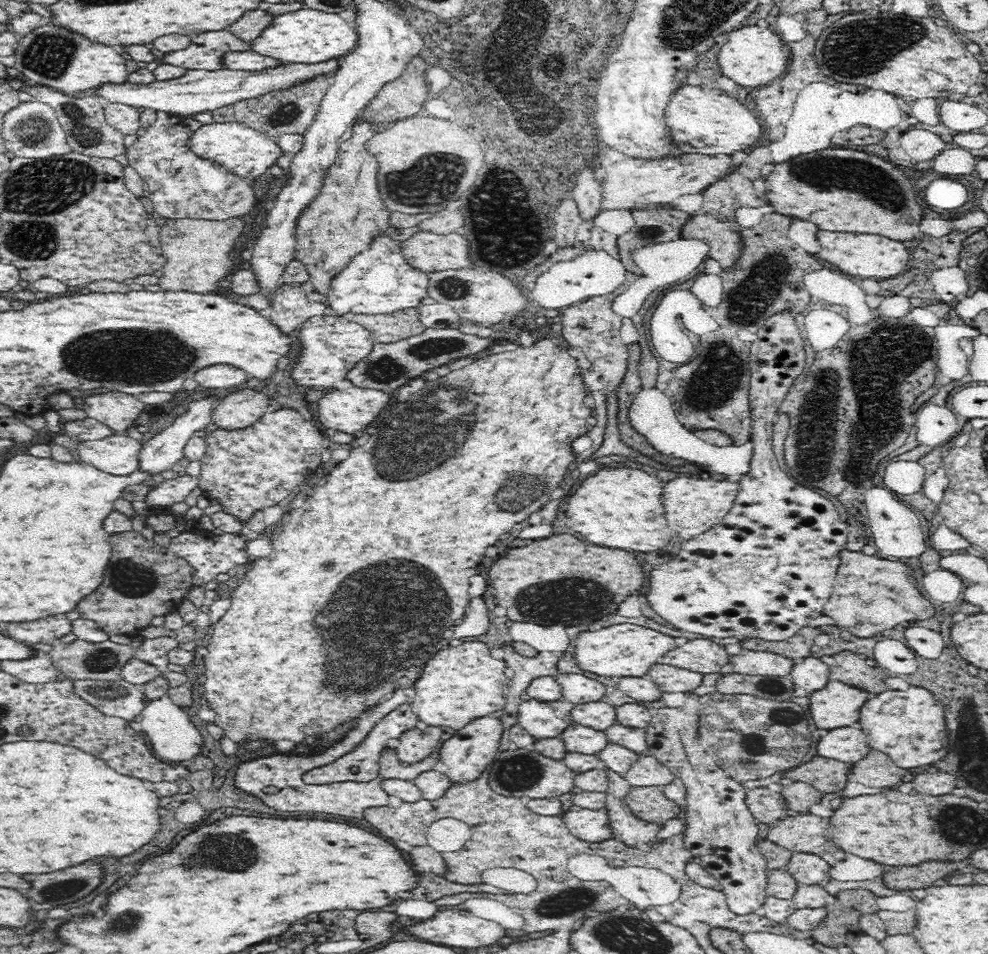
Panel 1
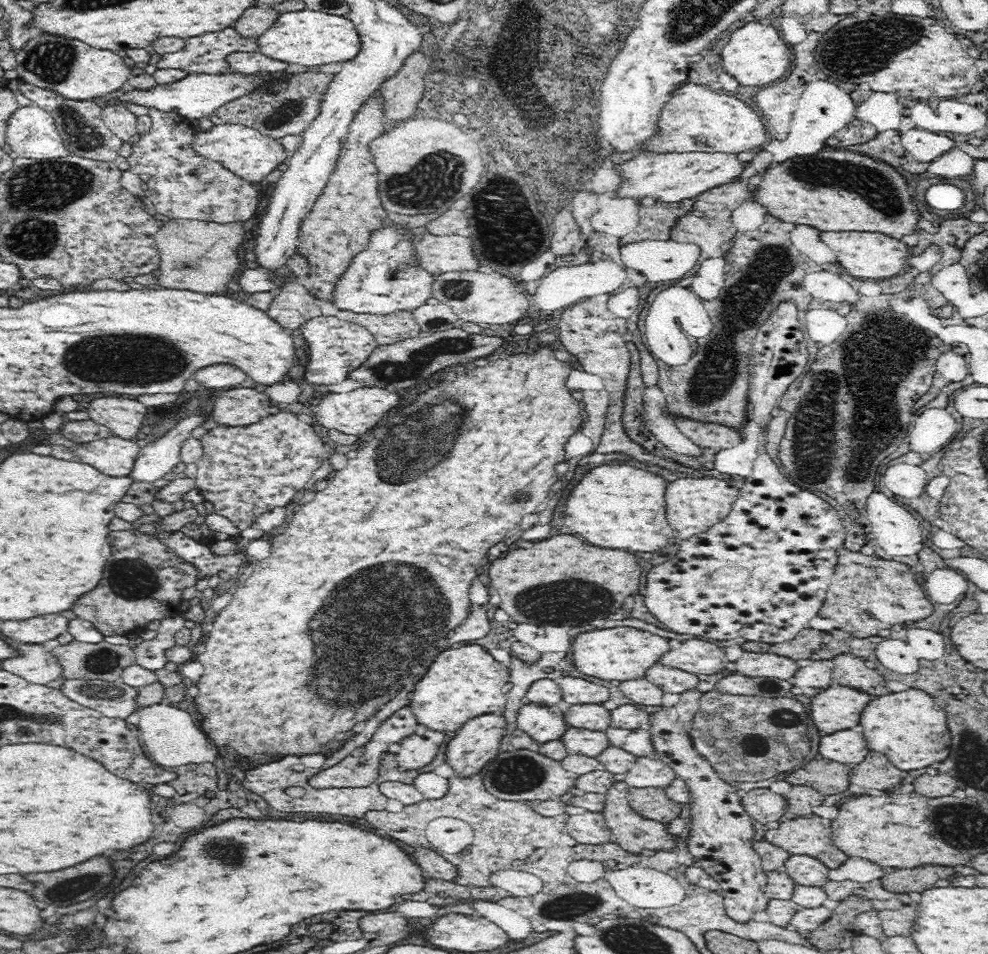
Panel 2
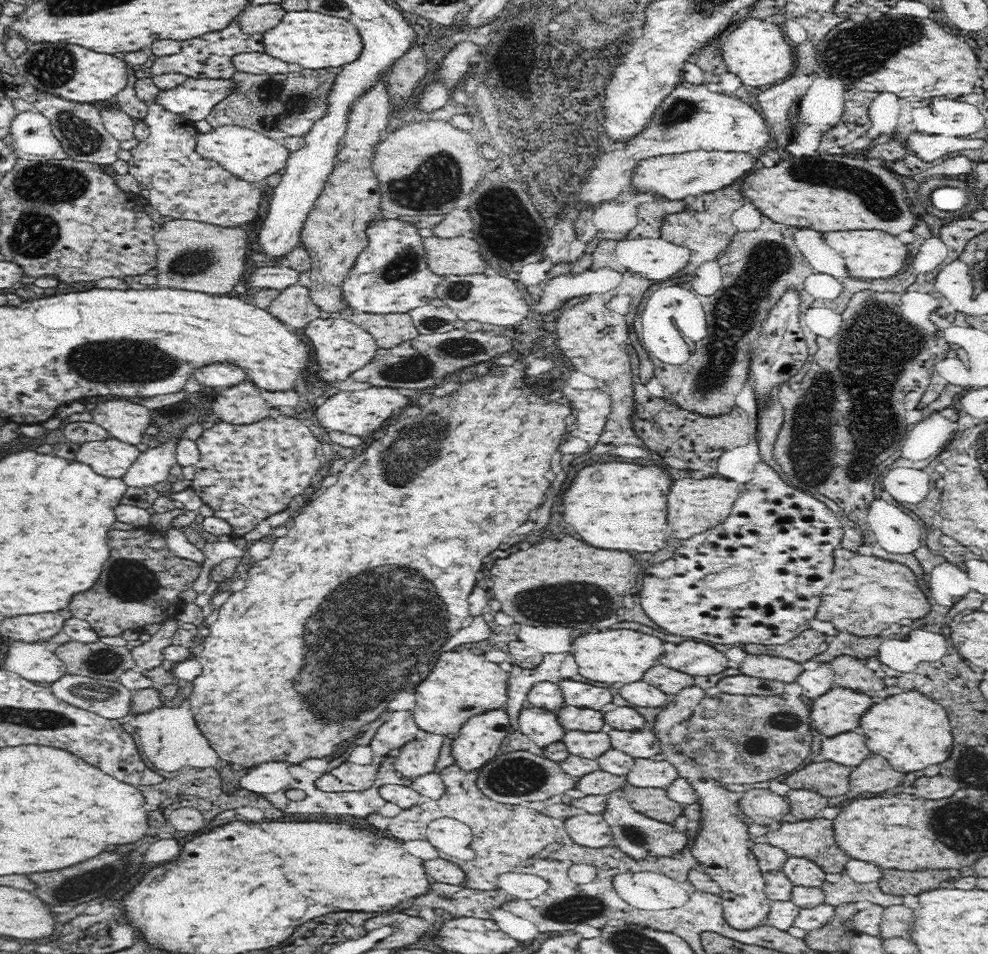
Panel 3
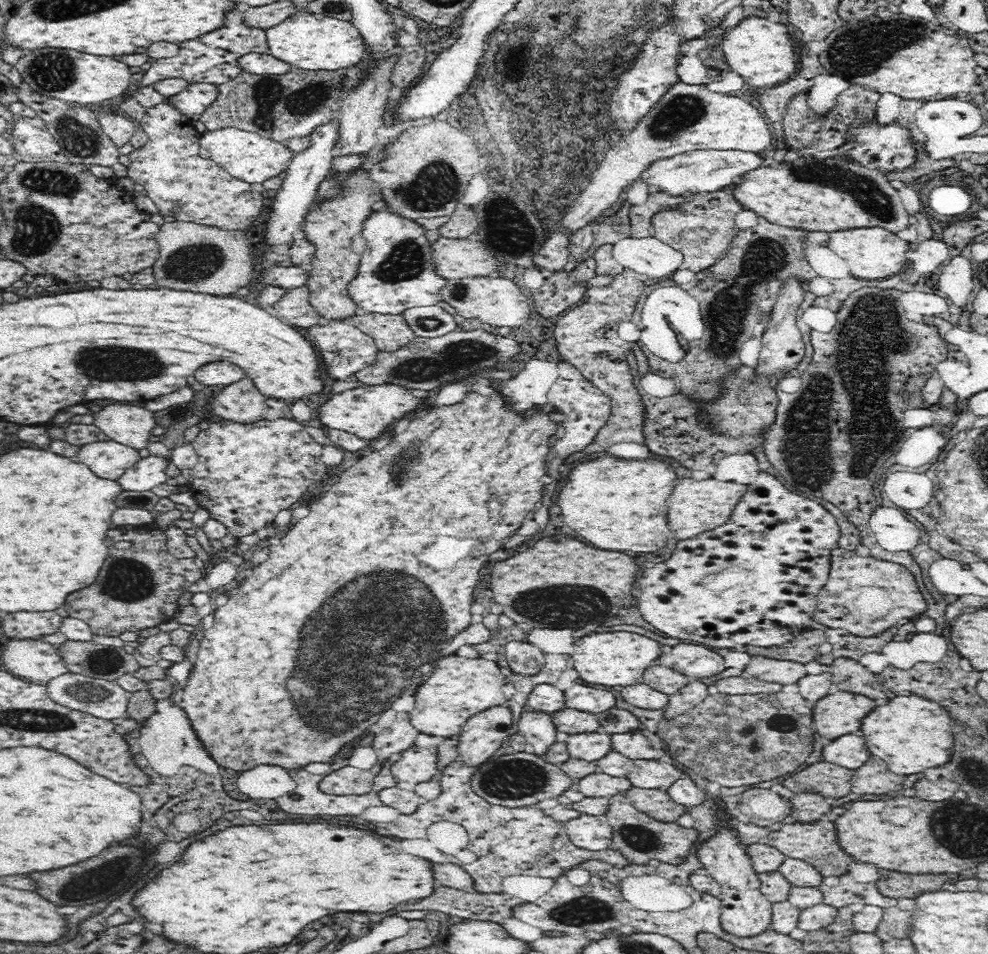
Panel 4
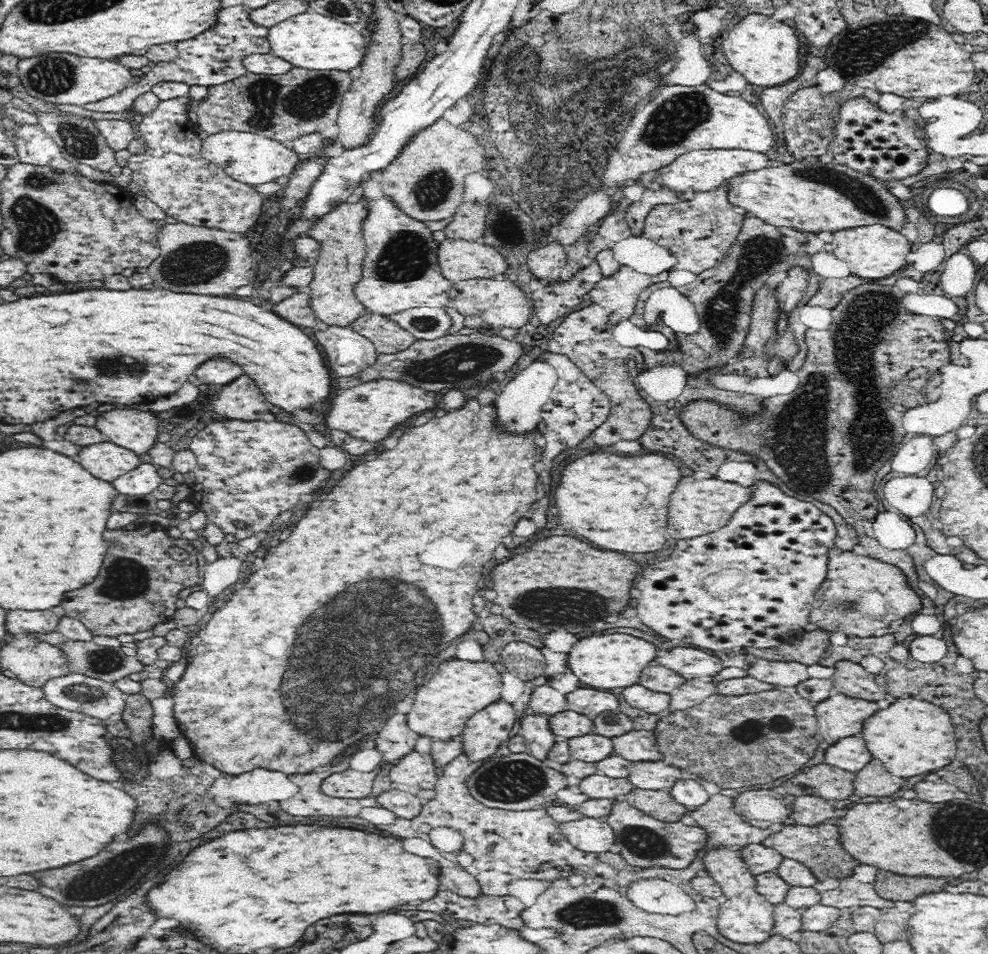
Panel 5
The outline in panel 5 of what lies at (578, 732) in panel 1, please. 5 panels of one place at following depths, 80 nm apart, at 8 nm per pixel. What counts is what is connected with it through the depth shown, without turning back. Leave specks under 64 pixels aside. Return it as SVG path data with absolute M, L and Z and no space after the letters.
M595 732L568 738L567 744L570 759L583 760L594 764L613 753L611 738Z

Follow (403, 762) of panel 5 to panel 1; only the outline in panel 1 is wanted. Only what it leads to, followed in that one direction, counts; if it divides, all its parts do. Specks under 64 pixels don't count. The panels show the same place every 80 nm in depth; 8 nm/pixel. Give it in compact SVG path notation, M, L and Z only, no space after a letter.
M427 725L424 730L414 726L398 738L396 753L400 760L406 763L414 763L431 754L438 748L442 730L439 726Z

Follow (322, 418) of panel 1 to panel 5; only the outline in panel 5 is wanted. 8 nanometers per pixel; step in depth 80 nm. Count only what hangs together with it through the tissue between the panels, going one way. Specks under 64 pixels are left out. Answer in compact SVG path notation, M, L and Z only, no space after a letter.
M394 380L361 382L355 387L338 391L338 394L332 398L328 412L324 414L324 422L330 428L348 432L354 438L381 444L384 443L396 424L404 423L404 420L412 415L428 411L428 408L436 406L438 406L438 395L430 393L427 395L424 390L410 386L406 382Z

